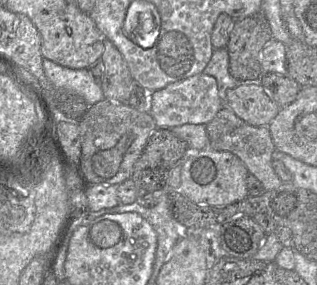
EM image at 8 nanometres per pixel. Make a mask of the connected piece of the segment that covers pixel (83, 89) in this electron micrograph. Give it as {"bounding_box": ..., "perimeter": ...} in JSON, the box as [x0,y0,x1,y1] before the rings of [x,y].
{"bounding_box":[42,58,106,106],"perimeter":[[[46,58],[42,62],[45,75],[55,88],[83,98],[89,106],[106,99],[89,68],[71,69]]]}

